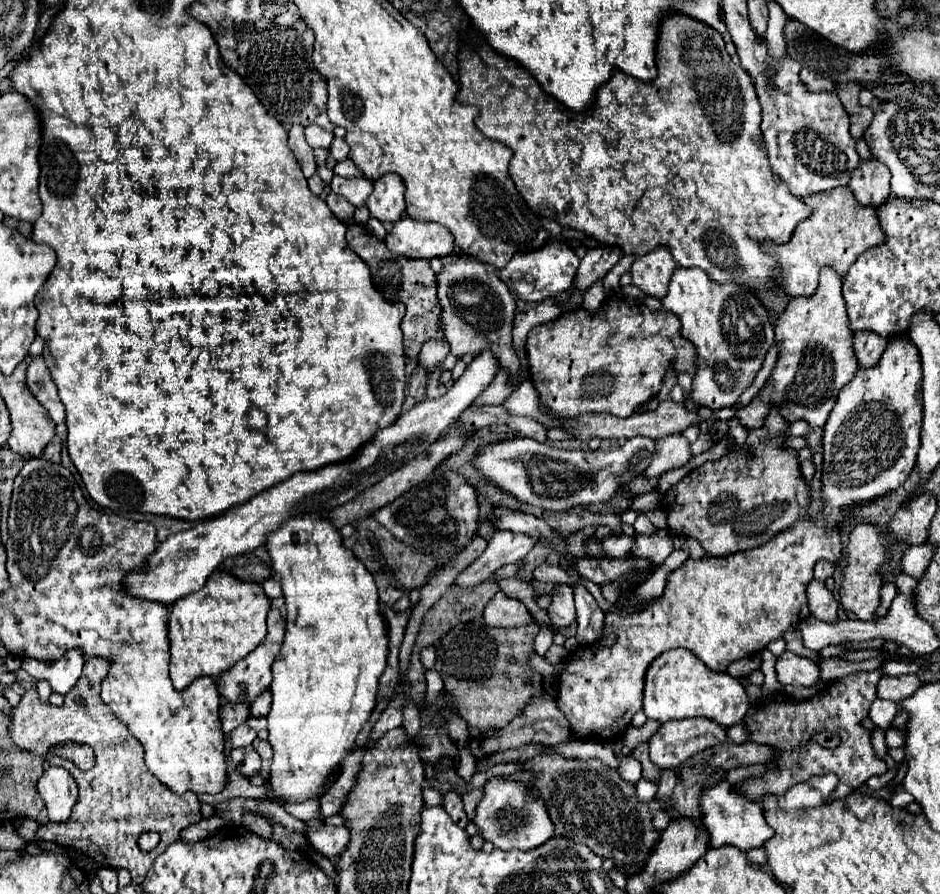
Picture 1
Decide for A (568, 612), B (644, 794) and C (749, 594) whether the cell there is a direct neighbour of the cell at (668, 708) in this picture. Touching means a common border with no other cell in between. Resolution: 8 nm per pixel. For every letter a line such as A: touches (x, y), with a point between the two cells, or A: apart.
A: apart
B: apart
C: touches (669, 650)

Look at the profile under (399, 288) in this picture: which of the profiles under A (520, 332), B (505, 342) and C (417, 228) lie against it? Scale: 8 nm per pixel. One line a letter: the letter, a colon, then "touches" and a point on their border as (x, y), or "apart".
A: apart
B: touches (438, 308)
C: touches (403, 253)

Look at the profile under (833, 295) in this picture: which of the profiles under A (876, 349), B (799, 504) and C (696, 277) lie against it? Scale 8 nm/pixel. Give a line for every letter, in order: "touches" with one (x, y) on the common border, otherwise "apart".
A: touches (854, 351)
B: touches (767, 416)
C: touches (723, 408)

